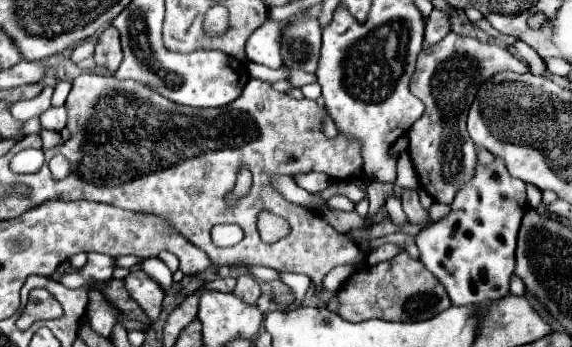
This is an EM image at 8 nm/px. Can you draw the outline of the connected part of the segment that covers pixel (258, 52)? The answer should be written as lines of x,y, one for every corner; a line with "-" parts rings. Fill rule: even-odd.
267,19
263,23
263,27
259,27
247,41
245,53
247,59
271,69
279,69
283,67
283,59
281,59
281,33
285,31
285,27
289,27
295,19
283,19
283,21
271,21

